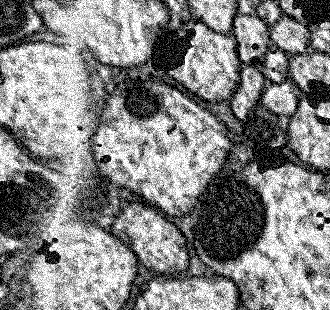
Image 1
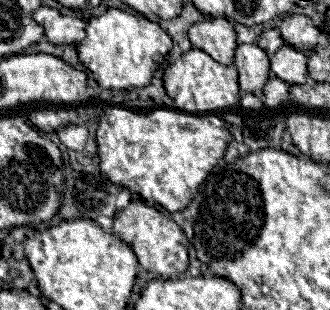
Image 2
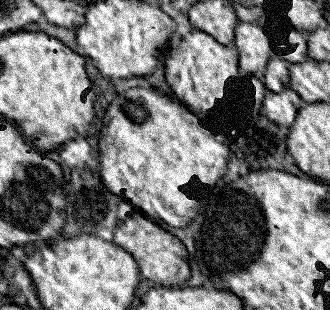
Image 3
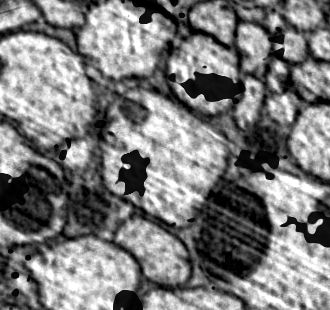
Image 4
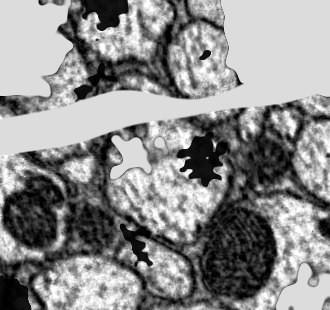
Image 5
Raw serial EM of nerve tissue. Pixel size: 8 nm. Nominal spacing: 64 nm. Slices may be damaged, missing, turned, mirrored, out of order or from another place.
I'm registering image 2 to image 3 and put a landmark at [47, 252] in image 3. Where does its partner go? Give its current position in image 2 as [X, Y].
[47, 237]

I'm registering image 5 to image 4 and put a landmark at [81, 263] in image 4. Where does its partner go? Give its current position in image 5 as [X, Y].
[84, 281]

